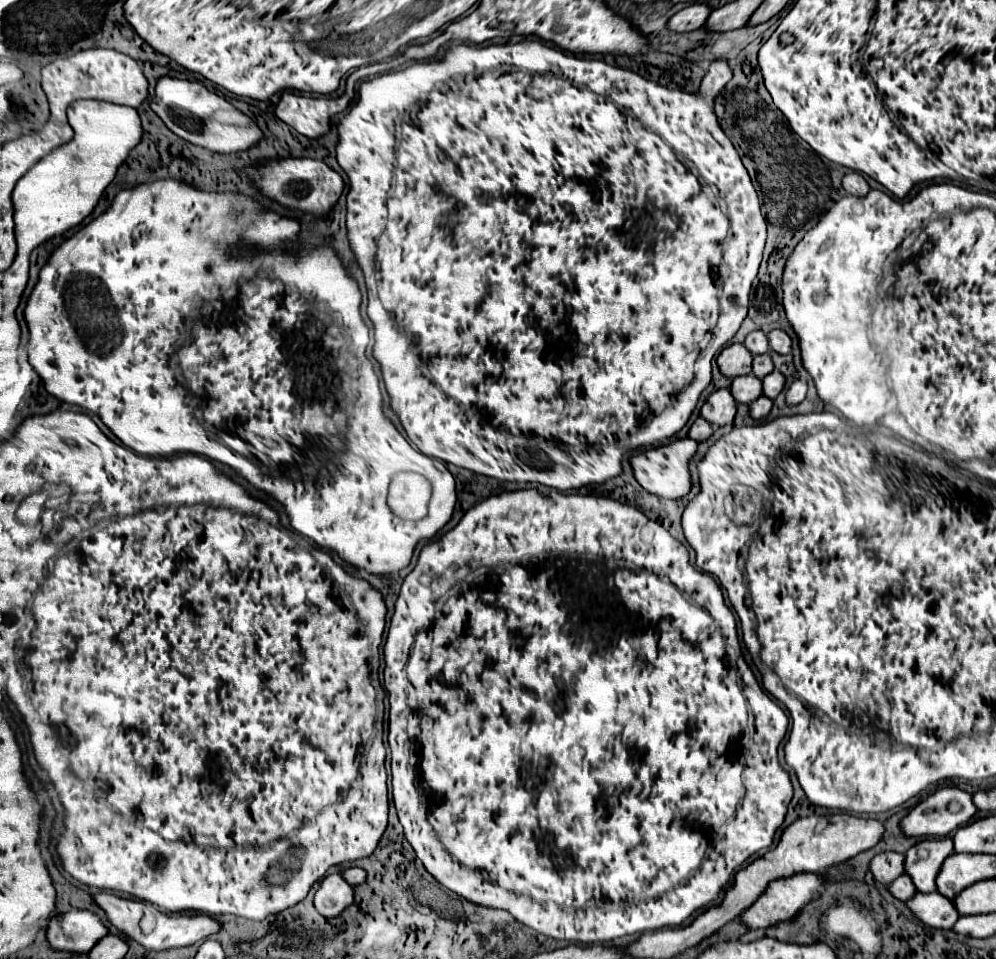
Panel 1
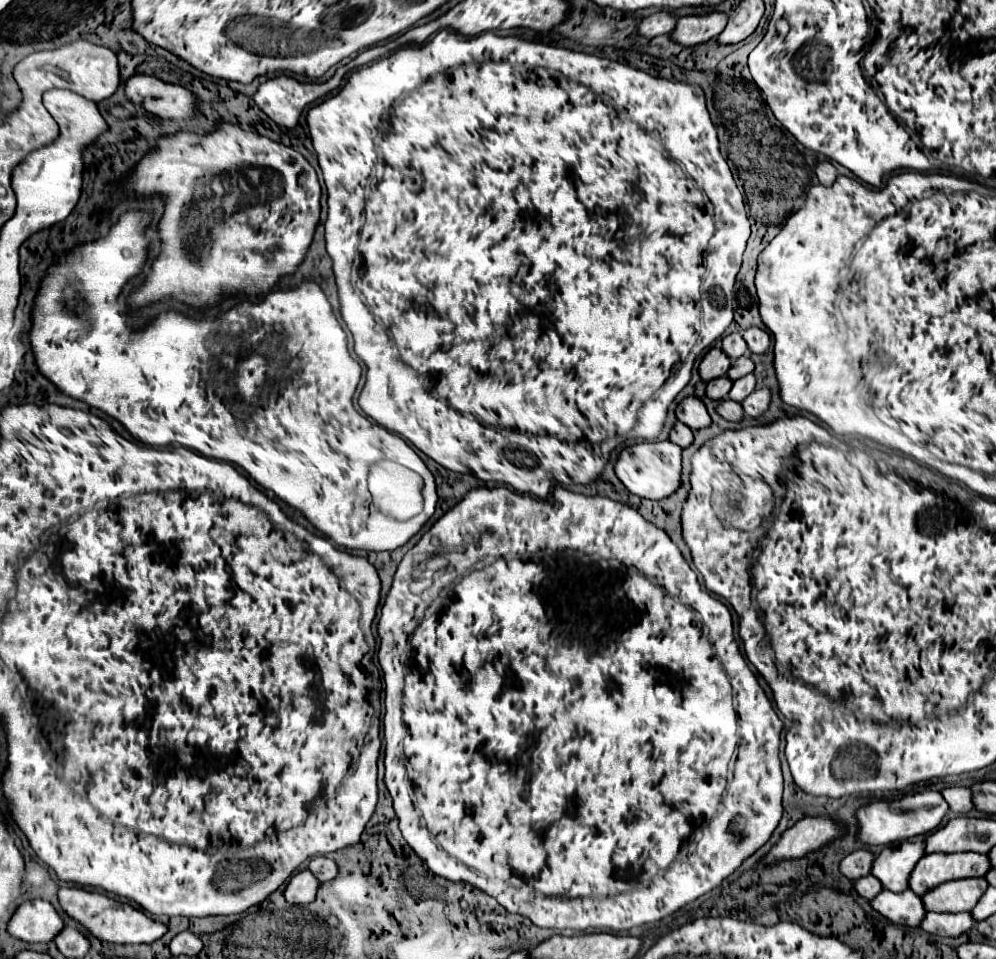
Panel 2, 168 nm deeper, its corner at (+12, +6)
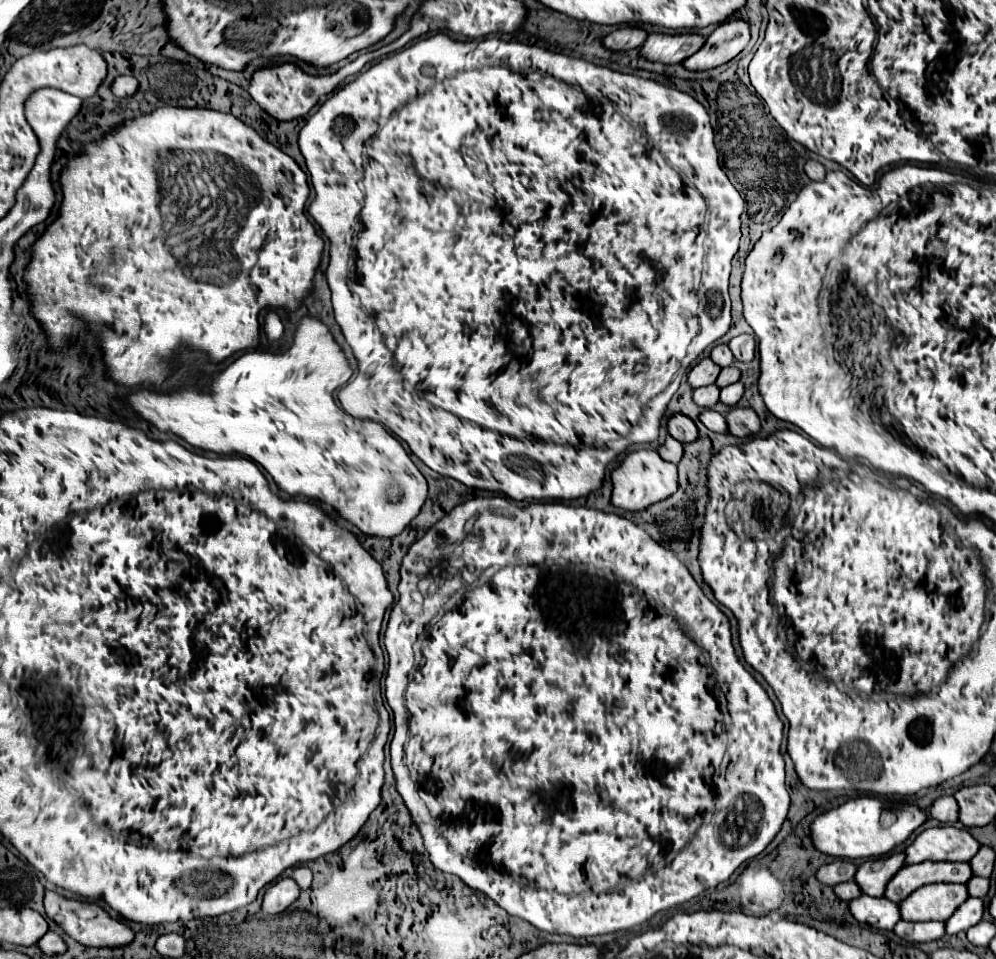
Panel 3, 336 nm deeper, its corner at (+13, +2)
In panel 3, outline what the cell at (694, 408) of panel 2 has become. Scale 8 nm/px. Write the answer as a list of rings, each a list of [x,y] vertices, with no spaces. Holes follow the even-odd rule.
[[[677,413],[677,415],[673,415],[669,419],[667,431],[669,431],[669,435],[673,439],[677,439],[681,443],[693,443],[697,439],[697,427],[695,427],[695,423],[689,417],[681,415],[681,413]]]

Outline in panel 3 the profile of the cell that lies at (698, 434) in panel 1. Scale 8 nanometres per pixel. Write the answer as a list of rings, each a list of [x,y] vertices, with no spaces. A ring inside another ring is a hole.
[[[667,437],[667,439],[665,439],[665,443],[657,447],[657,453],[659,453],[665,461],[669,461],[669,463],[677,465],[677,461],[681,461],[683,445],[681,445],[679,441],[673,441],[673,437]]]

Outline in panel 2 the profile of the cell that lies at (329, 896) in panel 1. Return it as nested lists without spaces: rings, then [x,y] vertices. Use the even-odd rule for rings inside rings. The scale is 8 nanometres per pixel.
[[[306,869],[306,871],[300,871],[290,877],[284,897],[290,905],[308,905],[316,899],[318,887],[320,887],[320,881],[314,877],[314,873],[310,873]]]

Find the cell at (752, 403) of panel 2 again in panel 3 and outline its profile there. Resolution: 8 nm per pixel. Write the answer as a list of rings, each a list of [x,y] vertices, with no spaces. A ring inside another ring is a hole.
[[[737,407],[737,409],[731,409],[727,415],[725,415],[725,421],[727,421],[727,431],[735,437],[753,437],[759,433],[761,429],[761,423],[759,423],[759,417],[753,409],[749,407]]]

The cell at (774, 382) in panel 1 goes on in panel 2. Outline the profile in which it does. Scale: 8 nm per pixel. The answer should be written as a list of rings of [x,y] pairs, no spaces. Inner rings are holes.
[[[750,373],[750,375],[734,381],[728,397],[734,399],[734,401],[744,401],[754,389],[756,389],[756,377],[754,377],[754,373]]]

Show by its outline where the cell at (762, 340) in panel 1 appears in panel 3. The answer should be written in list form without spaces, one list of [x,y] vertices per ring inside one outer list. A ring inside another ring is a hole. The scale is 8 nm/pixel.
[[[717,345],[717,347],[713,347],[713,351],[711,351],[711,361],[715,361],[715,365],[719,365],[719,367],[729,367],[729,365],[733,365],[733,355],[729,353],[729,349],[727,349],[727,345]]]

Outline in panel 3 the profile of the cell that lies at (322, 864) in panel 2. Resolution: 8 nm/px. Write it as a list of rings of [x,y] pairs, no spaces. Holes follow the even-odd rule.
[[[295,867],[291,879],[299,885],[299,889],[309,889],[311,879],[313,879],[313,873],[307,867]]]

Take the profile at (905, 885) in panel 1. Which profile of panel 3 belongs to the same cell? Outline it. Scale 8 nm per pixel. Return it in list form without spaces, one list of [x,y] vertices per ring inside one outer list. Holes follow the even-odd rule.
[[[853,881],[839,883],[839,885],[833,887],[833,891],[835,891],[835,895],[837,895],[839,899],[843,899],[843,901],[851,901],[851,899],[855,899],[855,897],[861,895],[861,891],[857,889],[857,883],[853,883]]]

